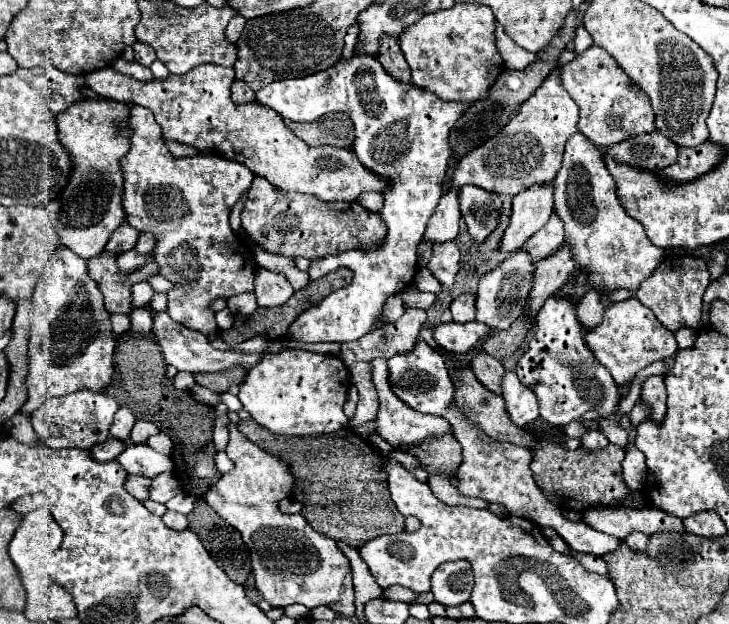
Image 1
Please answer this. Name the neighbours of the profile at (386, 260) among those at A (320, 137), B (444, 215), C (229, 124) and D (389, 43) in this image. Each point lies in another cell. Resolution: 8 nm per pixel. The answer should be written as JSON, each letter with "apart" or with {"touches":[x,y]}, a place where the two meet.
{"A":{"touches":[327,114]},"B":{"touches":[431,215]},"C":{"touches":[373,170]},"D":{"touches":[389,72]}}

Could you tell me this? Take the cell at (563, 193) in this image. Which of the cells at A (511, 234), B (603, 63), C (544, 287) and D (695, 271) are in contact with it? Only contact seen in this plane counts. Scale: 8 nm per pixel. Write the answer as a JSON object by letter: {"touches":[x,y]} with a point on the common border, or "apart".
{"A":{"touches":[553,197]},"B":{"touches":[589,140]},"C":{"touches":[571,256]},"D":{"touches":[652,273]}}

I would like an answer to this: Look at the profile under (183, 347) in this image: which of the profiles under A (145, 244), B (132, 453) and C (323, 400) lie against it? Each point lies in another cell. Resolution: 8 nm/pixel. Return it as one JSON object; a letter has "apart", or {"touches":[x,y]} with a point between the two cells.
{"A":"apart","B":"apart","C":{"touches":[256,362]}}

